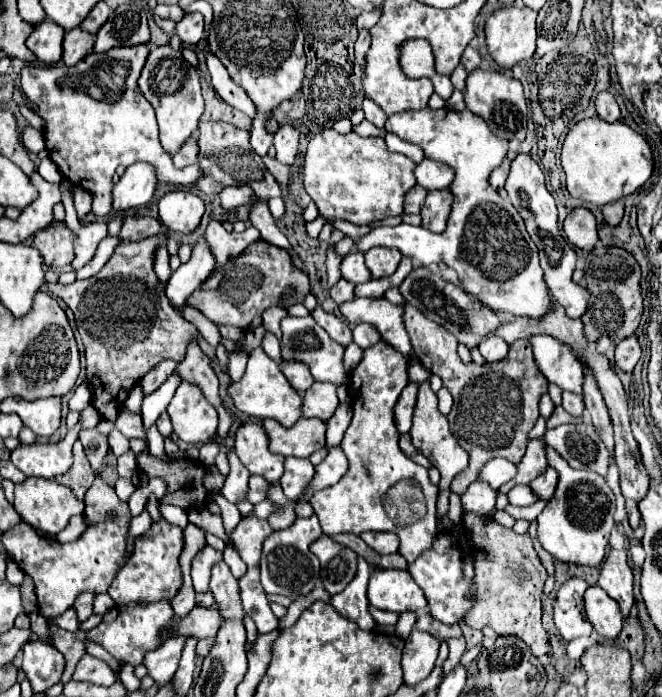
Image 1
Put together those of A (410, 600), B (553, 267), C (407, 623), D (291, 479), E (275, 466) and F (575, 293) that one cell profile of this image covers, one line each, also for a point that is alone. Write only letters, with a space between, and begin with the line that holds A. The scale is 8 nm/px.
A
B F
C
D
E

